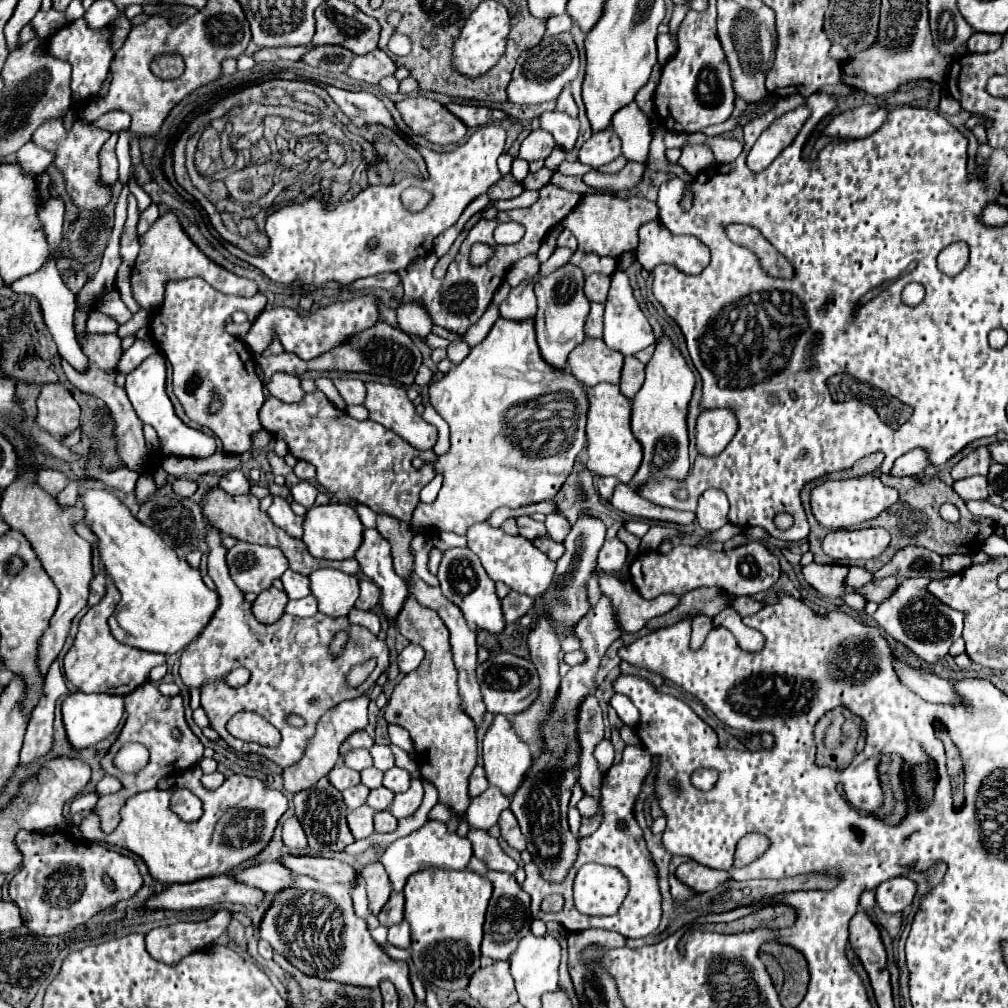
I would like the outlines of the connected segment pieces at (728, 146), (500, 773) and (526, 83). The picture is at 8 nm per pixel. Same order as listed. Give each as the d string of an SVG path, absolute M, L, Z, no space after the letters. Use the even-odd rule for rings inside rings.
M694 133L688 137L684 147L688 147L692 143L708 145L718 163L730 163L742 153L742 143L738 143L736 139L726 139L726 137L706 137L704 133Z
M496 715L484 737L484 769L488 785L498 787L506 797L512 797L512 793L516 793L516 789L520 789L520 785L524 783L524 773L528 773L528 765L532 765L532 753L528 745L518 739L508 717Z
M570 33L544 37L536 47L524 51L518 57L512 81L508 83L508 101L518 105L536 105L544 101L556 101L564 85L568 85L578 75L578 51Z

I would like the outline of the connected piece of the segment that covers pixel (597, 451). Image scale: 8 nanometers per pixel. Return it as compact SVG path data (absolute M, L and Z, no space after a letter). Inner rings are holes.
M598 383L588 391L590 415L586 421L586 437L590 445L586 447L586 469L598 477L616 477L620 483L628 483L640 467L642 445L630 431L630 401L620 393L618 385Z

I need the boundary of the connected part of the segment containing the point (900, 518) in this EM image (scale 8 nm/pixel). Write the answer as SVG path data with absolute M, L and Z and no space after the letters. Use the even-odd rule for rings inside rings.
M882 475L882 483L888 487L894 487L900 493L900 499L886 509L878 519L874 519L874 525L882 525L886 527L896 539L896 547L888 547L880 557L876 559L868 559L862 565L876 573L882 565L886 565L896 551L904 549L906 545L918 545L918 547L926 547L938 555L952 555L952 553L962 553L962 555L970 555L976 553L982 543L994 533L994 523L990 519L982 519L982 517L974 517L968 509L966 503L954 493L954 489L950 485L946 485L944 481L940 481L938 477L930 479L930 481L918 481L914 477L892 477L892 475ZM942 503L954 503L960 509L960 521L958 523L946 523L940 515L938 509Z

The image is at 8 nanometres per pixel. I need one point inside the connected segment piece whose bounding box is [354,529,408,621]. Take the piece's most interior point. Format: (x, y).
(374, 557)

